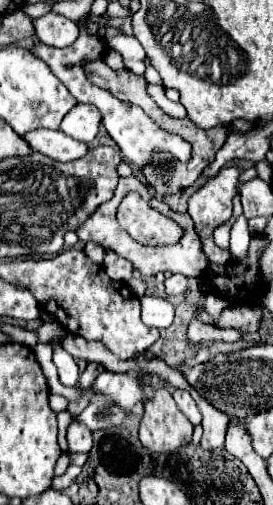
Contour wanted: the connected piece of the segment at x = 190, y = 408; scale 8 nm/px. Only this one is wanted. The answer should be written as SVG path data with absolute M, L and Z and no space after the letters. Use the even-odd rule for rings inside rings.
M175 390L175 392L173 392L173 398L175 398L179 410L191 420L191 424L201 424L201 412L199 412L197 404L193 402L193 398L189 396L189 392Z

